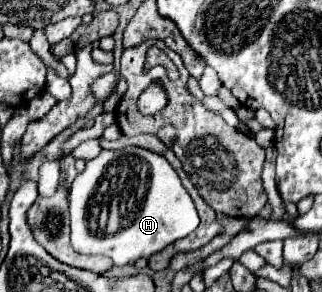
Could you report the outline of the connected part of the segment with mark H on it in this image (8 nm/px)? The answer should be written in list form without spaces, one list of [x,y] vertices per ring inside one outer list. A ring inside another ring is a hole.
[[[143,147],[101,151],[77,173],[69,189],[71,245],[83,255],[105,255],[115,265],[149,257],[197,229],[193,199],[169,161]]]

